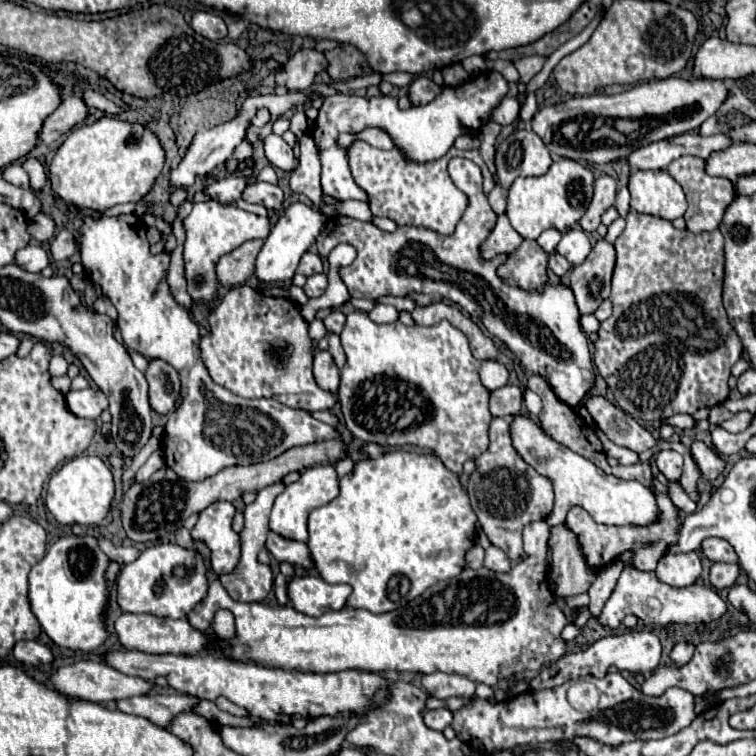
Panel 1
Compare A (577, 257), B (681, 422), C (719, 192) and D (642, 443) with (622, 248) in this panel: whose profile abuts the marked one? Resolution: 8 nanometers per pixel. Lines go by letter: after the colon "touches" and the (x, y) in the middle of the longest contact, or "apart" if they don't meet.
A: apart
B: touches (678, 413)
C: touches (701, 231)
D: touches (628, 413)

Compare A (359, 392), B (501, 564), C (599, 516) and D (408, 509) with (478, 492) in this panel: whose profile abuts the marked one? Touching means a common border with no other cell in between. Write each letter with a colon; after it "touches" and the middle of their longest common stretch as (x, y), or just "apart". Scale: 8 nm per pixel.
A: touches (488, 440)
B: touches (504, 552)
C: touches (532, 467)
D: touches (471, 505)

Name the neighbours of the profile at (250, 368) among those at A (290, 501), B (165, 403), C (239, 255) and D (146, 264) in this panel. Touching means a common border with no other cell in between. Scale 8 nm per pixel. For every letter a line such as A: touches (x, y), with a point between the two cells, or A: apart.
A: apart
B: apart
C: touches (238, 285)
D: touches (240, 395)

